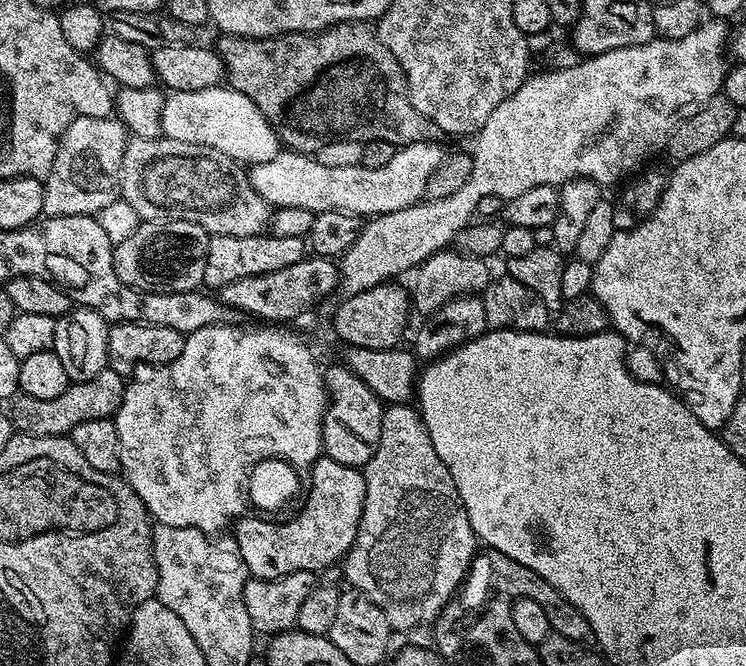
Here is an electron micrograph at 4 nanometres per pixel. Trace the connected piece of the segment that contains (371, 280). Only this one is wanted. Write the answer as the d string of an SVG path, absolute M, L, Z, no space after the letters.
M708 18L698 26L698 30L694 30L694 34L686 34L686 38L654 38L642 46L606 50L606 54L581 59L580 64L570 66L570 70L540 70L537 76L536 73L529 75L522 86L510 94L510 98L498 102L494 114L490 114L475 133L470 149L472 173L466 186L454 190L454 194L446 198L425 198L402 210L371 217L361 227L354 246L339 257L339 287L345 288L343 291L348 294L370 290L389 283L393 278L400 278L396 276L403 272L408 274L419 268L435 252L445 251L457 234L473 223L478 202L482 202L484 196L497 196L507 202L522 194L522 190L534 190L534 186L561 186L578 179L607 186L635 173L647 156L667 145L673 128L690 118L690 114L697 112L723 89L724 75L729 70L729 65L724 64L724 52L726 56L726 45L730 40L728 25L727 19Z

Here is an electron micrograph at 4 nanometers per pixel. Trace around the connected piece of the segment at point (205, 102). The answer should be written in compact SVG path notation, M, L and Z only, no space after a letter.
M227 86L165 95L160 131L169 140L222 150L222 154L244 166L270 162L282 150L276 131L266 122L262 110L250 98Z

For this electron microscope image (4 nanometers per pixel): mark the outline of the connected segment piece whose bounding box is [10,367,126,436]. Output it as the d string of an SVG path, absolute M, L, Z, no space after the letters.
M106 367L102 374L90 378L90 382L69 383L58 398L30 398L17 395L10 404L13 429L26 436L68 436L81 422L111 420L115 417L118 406L122 406L126 380L121 373Z

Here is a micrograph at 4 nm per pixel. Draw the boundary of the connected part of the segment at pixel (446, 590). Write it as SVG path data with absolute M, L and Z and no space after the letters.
M411 403L390 404L385 407L382 418L382 438L378 438L378 450L374 450L374 458L364 465L364 481L366 482L366 502L362 510L362 518L358 526L358 534L354 538L352 548L342 561L342 576L348 580L353 589L362 593L382 614L386 614L386 622L397 633L404 632L407 628L416 628L419 624L431 625L437 616L443 611L449 600L460 591L462 583L468 574L468 568L472 564L478 553L478 537L474 529L470 526L470 518L466 514L466 506L458 494L458 486L454 486L454 478L450 478L450 470L446 470L446 462L438 458L438 450L434 450L434 442L430 442L430 434L426 430L424 420L419 411Z

